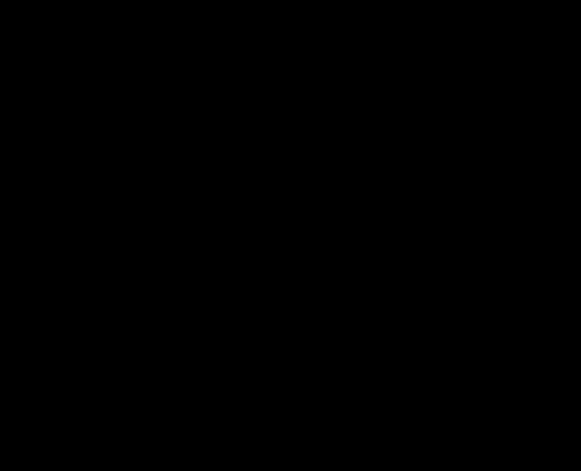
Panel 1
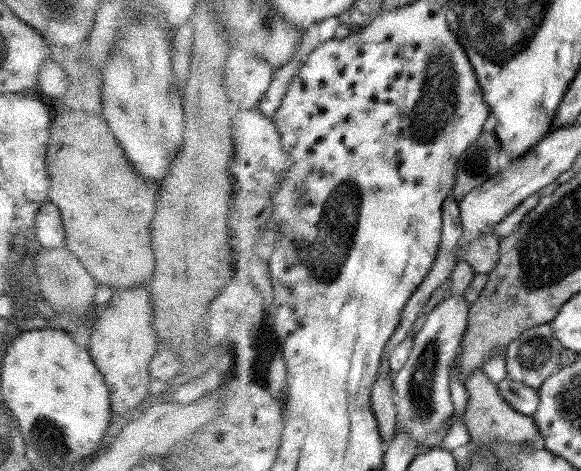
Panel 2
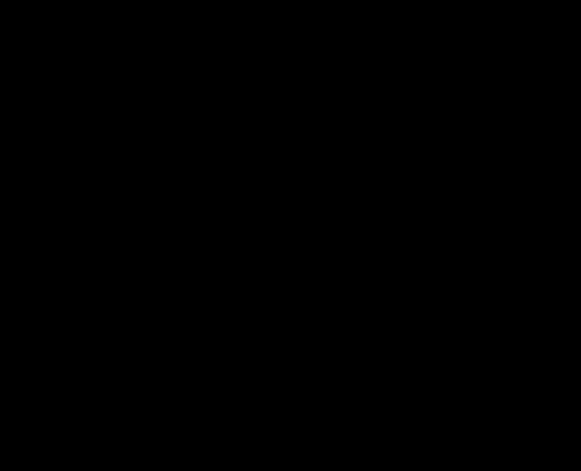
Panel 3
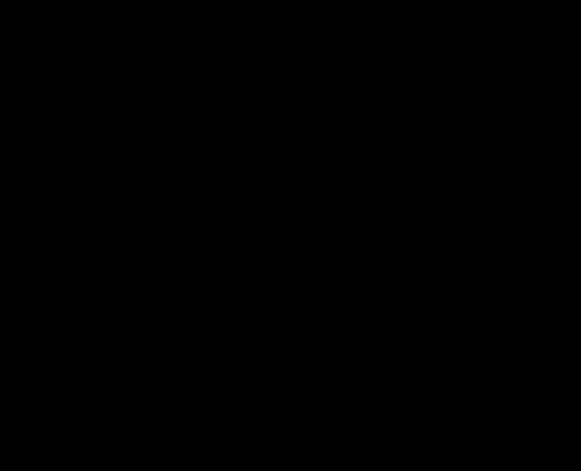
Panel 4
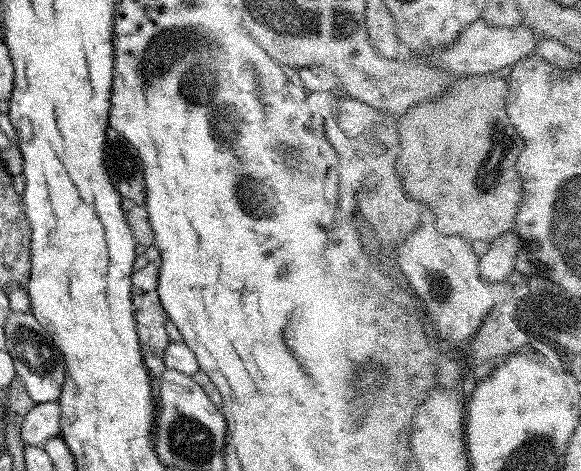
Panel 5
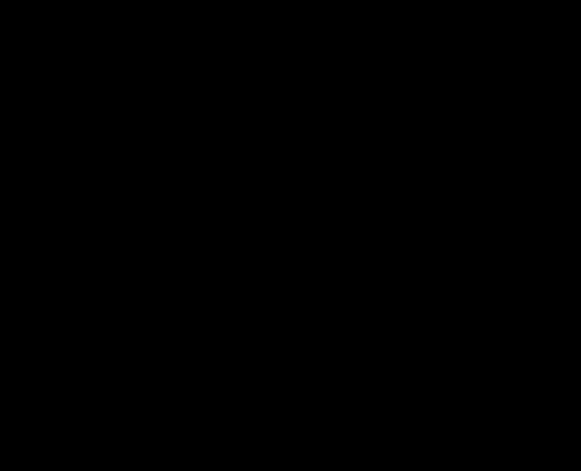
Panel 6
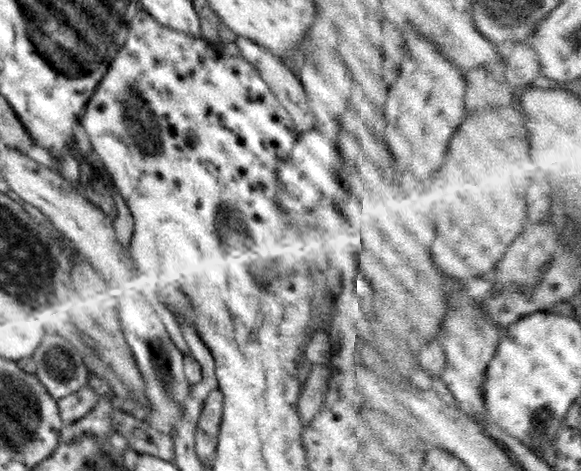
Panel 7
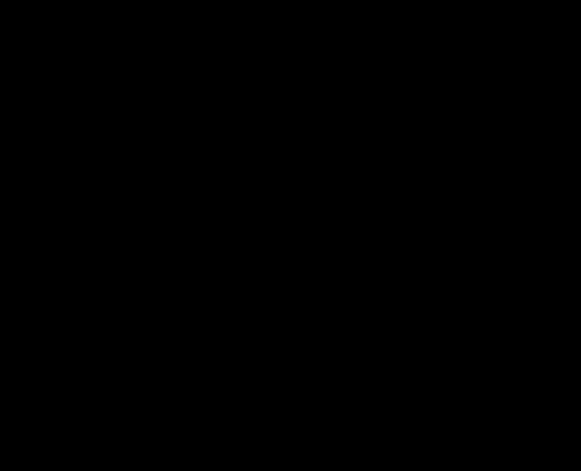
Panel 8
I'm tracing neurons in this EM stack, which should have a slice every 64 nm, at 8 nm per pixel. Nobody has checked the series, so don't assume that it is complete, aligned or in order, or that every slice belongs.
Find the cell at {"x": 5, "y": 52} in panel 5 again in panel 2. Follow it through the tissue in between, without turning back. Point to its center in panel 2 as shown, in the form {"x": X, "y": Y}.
{"x": 576, "y": 97}

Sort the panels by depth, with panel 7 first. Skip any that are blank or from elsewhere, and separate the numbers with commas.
7, 2, 5

